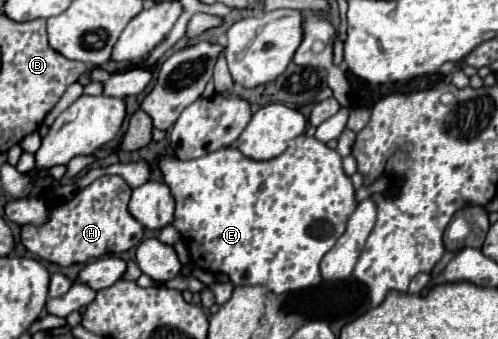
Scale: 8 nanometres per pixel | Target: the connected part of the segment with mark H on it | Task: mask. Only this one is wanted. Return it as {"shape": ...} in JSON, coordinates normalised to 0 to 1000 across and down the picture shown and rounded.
{"shape":[[[207,516],[171,558],[155,563],[143,587],[102,611],[98,652],[82,664],[42,664],[42,717],[66,752],[139,788],[175,776],[211,752],[235,752],[275,729],[287,711],[287,664],[259,628],[263,552],[239,516]]]}

